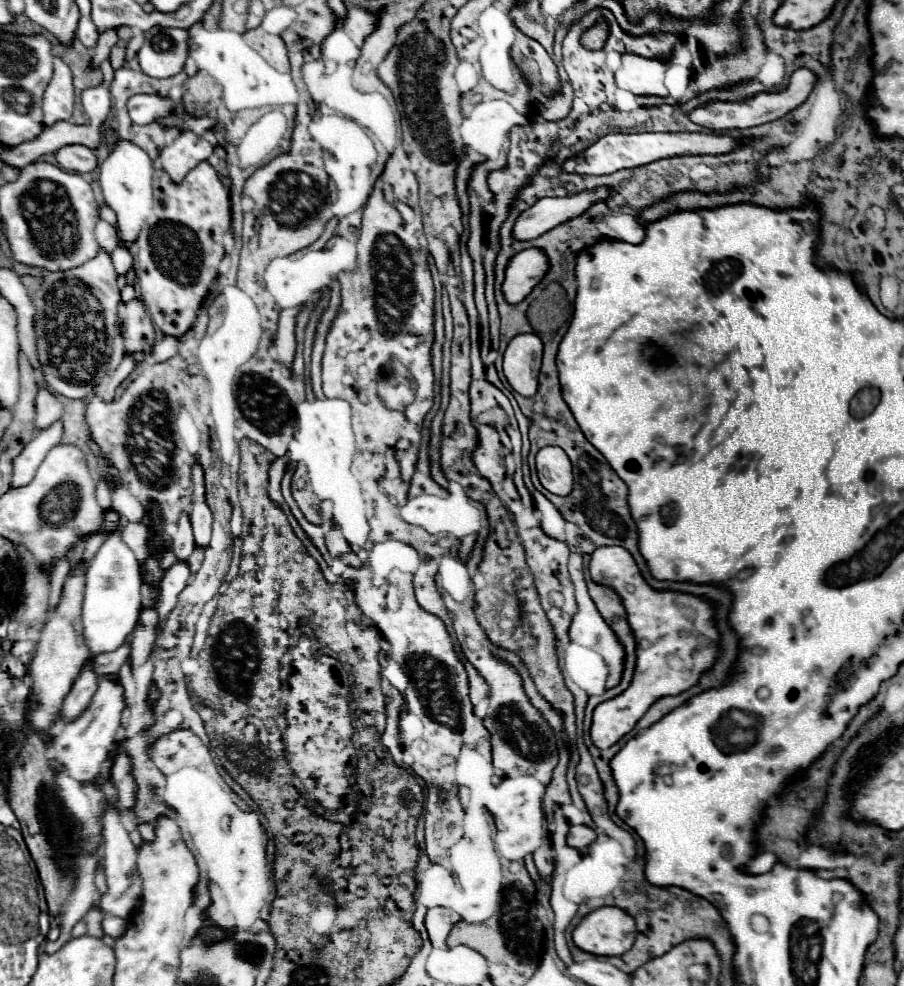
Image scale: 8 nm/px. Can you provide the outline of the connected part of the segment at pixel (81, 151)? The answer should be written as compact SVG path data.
M64 146L54 154L54 158L56 158L56 164L66 172L84 174L84 172L96 170L98 166L94 152L86 146Z

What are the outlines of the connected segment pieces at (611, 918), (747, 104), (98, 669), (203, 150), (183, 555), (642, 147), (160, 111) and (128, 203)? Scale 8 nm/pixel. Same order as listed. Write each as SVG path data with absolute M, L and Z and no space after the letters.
M598 908L590 912L572 932L574 944L596 956L622 956L636 940L636 924L620 908Z
M800 68L796 70L792 76L790 76L790 82L784 90L776 90L776 92L760 92L756 96L750 96L746 100L738 100L738 102L722 102L722 100L714 100L710 104L704 104L704 106L698 106L694 108L688 118L694 122L694 124L700 124L700 126L706 126L710 130L730 130L730 128L750 128L750 126L758 126L758 124L764 124L764 122L772 122L772 120L778 120L782 118L784 114L788 114L790 110L794 110L796 106L800 106L810 90L814 88L814 82L816 82L816 76L814 72L806 70L806 68Z
M124 642L124 646L120 646L114 652L108 654L98 654L92 662L92 670L98 676L98 680L108 678L110 682L118 682L118 672L122 668L122 664L126 662L126 658L130 656L132 646L128 642Z
M184 130L170 146L160 152L160 166L164 172L168 172L172 182L182 182L188 170L208 160L208 148L212 148L212 144L206 138Z
M182 514L180 522L178 522L178 530L172 538L172 552L176 554L176 558L180 562L186 562L188 556L192 554L194 550L194 538L192 538L192 526L190 526L190 520L186 514Z
M612 132L602 136L596 144L586 148L584 152L564 160L562 170L568 174L612 174L622 168L636 168L650 164L660 158L670 158L670 156L684 156L684 154L726 154L732 152L740 142L730 138L730 136L718 136L718 134L622 134L622 132Z
M132 96L128 100L128 112L130 118L136 124L150 124L162 116L166 116L172 110L172 102L168 98L158 98L158 96Z
M122 138L114 142L108 158L100 164L100 186L102 186L104 202L116 212L118 246L126 250L132 248L132 244L136 242L142 230L142 224L152 212L152 174L154 174L154 164L150 156L136 144Z

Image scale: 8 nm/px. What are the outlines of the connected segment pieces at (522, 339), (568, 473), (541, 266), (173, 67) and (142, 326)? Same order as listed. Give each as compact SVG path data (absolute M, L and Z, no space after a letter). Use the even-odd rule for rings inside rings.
M518 334L508 342L504 350L502 372L514 392L522 396L536 394L540 360L542 360L542 342L536 334Z
M558 446L540 448L536 454L536 472L544 490L556 496L568 496L572 490L572 464Z
M528 248L514 254L506 266L502 294L508 304L522 302L530 290L542 280L548 270L548 260L542 250Z
M154 26L138 50L138 64L152 78L170 78L184 68L188 34L182 28Z
M140 300L118 306L120 322L126 324L126 350L128 354L150 350L152 342L146 342L146 336L152 332L152 322L148 318L146 306Z

